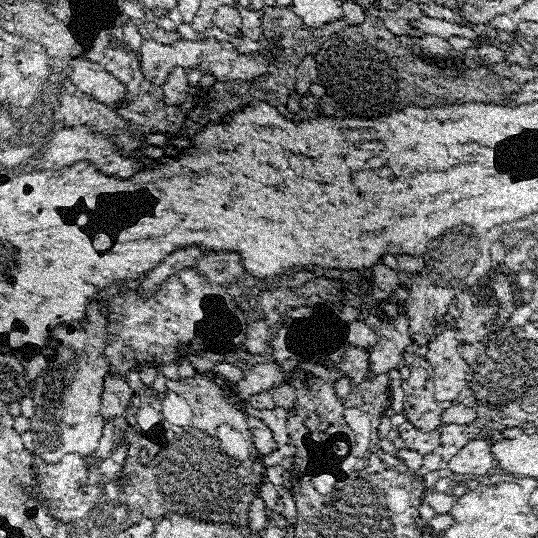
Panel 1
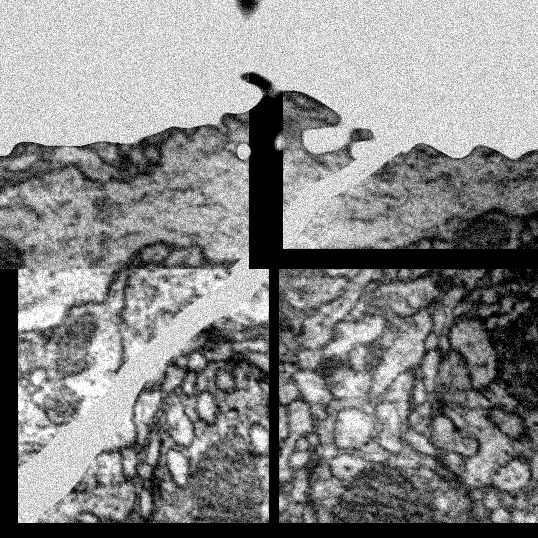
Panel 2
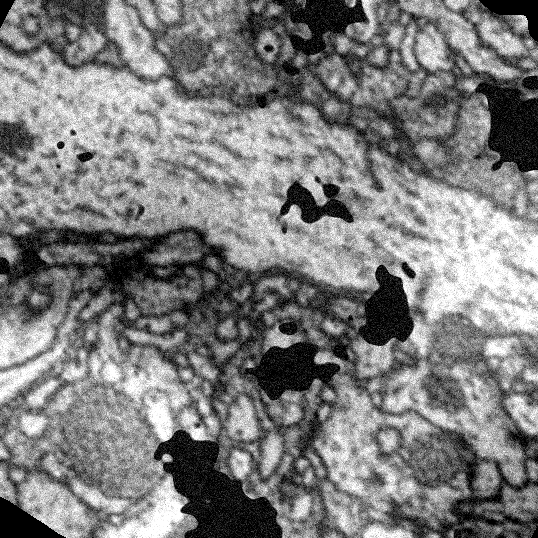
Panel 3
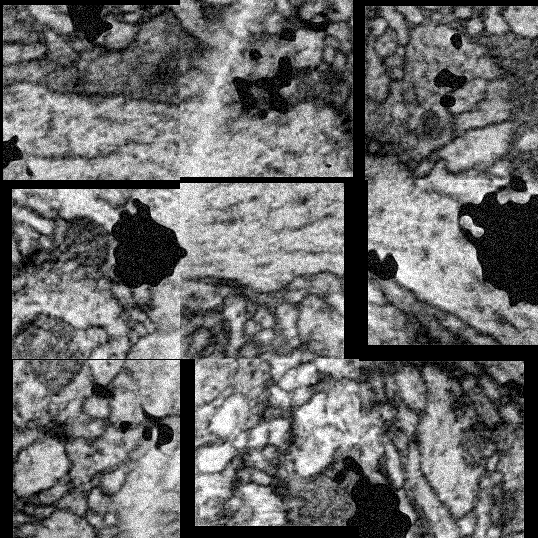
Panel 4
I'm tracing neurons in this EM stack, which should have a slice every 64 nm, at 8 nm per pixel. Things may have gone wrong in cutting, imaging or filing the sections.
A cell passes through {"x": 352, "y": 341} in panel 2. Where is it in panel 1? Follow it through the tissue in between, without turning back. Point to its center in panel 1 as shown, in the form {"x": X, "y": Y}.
{"x": 357, "y": 334}

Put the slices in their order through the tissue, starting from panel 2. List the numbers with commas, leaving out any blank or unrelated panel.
2, 1, 4, 3

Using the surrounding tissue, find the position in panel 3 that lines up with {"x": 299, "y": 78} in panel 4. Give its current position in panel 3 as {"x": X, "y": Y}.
{"x": 326, "y": 91}

